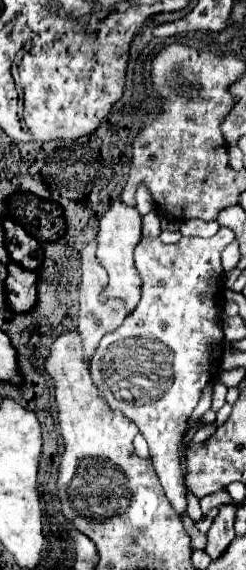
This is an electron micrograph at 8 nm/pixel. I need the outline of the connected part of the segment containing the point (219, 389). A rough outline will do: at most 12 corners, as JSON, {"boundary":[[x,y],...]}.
{"boundary":[[217,383],[213,387],[211,409],[225,405],[227,385]]}

